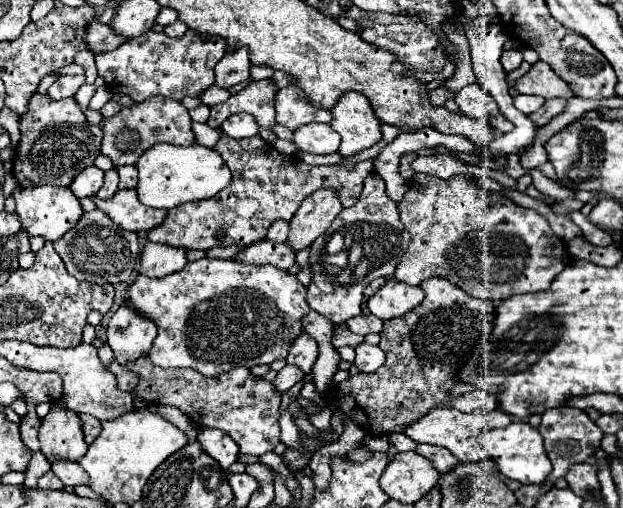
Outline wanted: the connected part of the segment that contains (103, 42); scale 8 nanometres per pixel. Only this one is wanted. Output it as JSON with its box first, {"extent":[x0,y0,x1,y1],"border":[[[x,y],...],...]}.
{"extent":[87,20,125,54],"border":[[[97,20],[91,22],[91,26],[87,26],[87,48],[91,54],[99,54],[99,52],[109,52],[115,50],[119,44],[125,42],[125,38],[117,38],[117,34],[113,34],[111,26],[99,24]]]}

